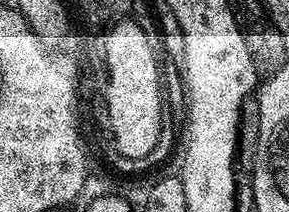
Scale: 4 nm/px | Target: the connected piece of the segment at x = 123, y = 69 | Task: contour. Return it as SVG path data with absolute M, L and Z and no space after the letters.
M118 20L106 34L106 74L110 83L106 86L106 114L110 117L110 130L114 133L113 149L126 157L146 157L161 138L162 82L158 79L158 58L154 55L151 35L146 34L133 20Z

